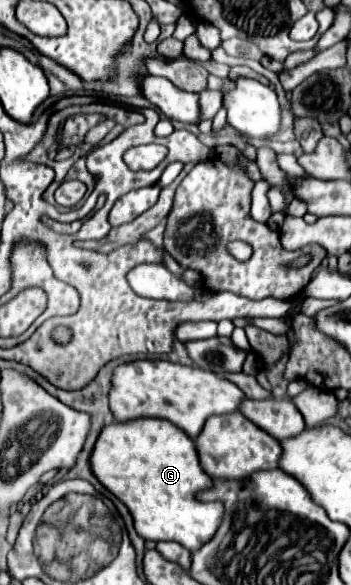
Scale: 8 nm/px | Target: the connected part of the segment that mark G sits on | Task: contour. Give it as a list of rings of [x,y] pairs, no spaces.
[[[142,417],[138,421],[104,425],[90,455],[90,469],[128,507],[134,529],[142,539],[176,541],[194,551],[214,535],[224,513],[222,503],[200,503],[194,497],[198,489],[212,485],[196,455],[194,441],[176,425]]]

